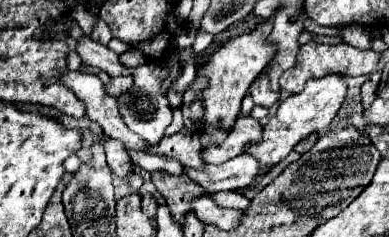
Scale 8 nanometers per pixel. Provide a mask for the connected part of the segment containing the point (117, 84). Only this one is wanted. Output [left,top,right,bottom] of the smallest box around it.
[105,76,133,96]

